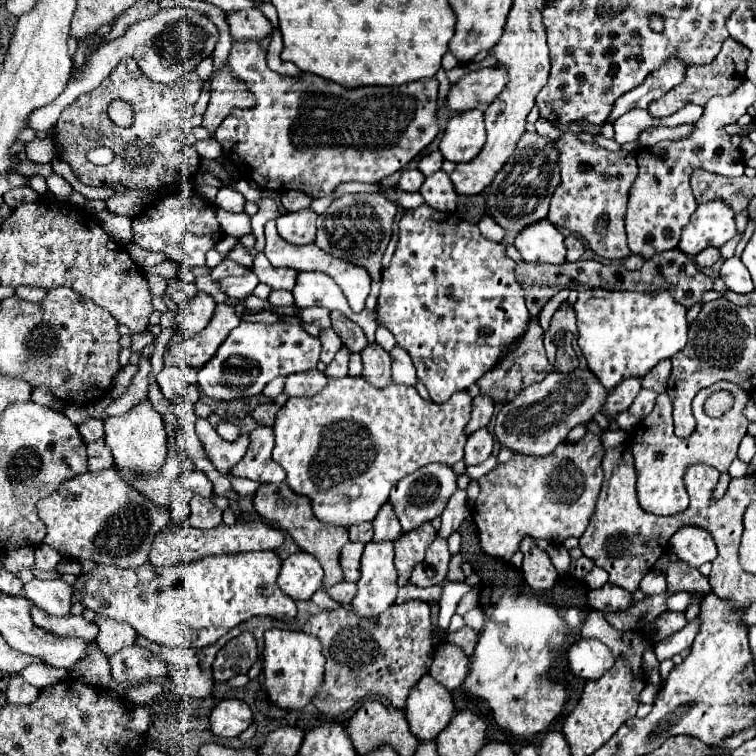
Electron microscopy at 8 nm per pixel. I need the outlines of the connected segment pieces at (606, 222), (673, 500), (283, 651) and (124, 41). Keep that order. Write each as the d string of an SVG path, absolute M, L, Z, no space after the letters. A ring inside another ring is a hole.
M566 134L556 142L556 150L560 154L560 172L562 180L552 194L548 220L554 226L576 230L588 242L588 246L602 258L626 258L630 256L630 248L624 232L624 216L626 202L632 182L636 180L638 166L636 156L632 152L610 152L600 148L598 144L580 142L574 134Z
M720 380L720 382L712 384L710 388L700 390L694 398L694 418L696 418L698 426L688 438L678 438L674 434L672 400L666 392L658 394L654 410L642 420L642 424L636 428L634 438L632 438L636 472L638 472L638 498L640 498L644 510L650 510L650 512L662 514L662 516L670 516L670 514L678 514L678 512L686 510L688 492L684 486L684 474L686 474L686 468L692 464L708 464L720 472L728 470L728 466L732 464L732 460L738 454L740 440L746 436L748 418L744 416L744 408L750 398L752 398L750 390L744 390L742 386L728 382L728 380ZM720 388L728 388L730 392L734 392L734 396L736 396L734 408L728 414L724 414L722 418L708 418L704 414L702 406L704 406L706 398L710 396L710 392L720 390Z
M270 628L264 634L264 676L266 690L274 704L282 708L304 708L322 684L324 654L322 642L302 630L278 630Z
M192 8L160 10L156 16L132 24L122 38L116 38L112 42L98 46L86 58L82 70L70 80L70 86L66 86L66 90L54 102L50 102L50 106L42 106L42 110L34 110L34 114L30 114L26 124L34 130L46 130L48 132L58 122L62 110L68 108L70 102L74 102L74 98L96 90L100 86L100 82L106 80L110 76L110 72L116 68L116 64L126 56L132 56L138 62L140 70L152 82L170 84L170 82L178 80L180 76L188 74L190 70L194 70L200 64L202 58L210 56L216 42L218 42L218 30L202 12L192 10Z

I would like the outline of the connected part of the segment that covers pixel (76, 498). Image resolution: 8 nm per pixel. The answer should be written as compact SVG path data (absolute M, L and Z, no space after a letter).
M100 470L100 472L84 472L82 476L74 476L62 486L54 490L54 494L42 498L38 504L38 516L46 524L46 544L58 550L62 556L70 558L84 558L96 564L116 564L122 568L136 568L148 562L148 552L152 546L154 536L170 522L170 512L162 506L156 506L150 498L134 490L134 486L126 484L124 478L114 470Z

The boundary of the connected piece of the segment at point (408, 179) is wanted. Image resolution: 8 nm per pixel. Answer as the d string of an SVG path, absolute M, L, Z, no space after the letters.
M412 168L412 170L404 170L402 172L402 176L398 180L398 188L402 192L418 192L420 186L422 186L422 182L424 182L422 174L416 168Z

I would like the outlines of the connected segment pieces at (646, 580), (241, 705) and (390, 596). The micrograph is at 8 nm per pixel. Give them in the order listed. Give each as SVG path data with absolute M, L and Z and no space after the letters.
M650 570L650 572L642 578L642 582L640 582L640 590L646 592L648 596L666 592L666 574L662 574L662 572L658 572L658 570Z
M226 698L210 714L210 730L218 738L234 738L252 724L252 710L244 700Z
M368 542L364 548L364 556L360 560L360 580L356 582L358 592L352 600L352 610L362 618L374 618L386 612L394 602L398 594L398 570L394 566L394 546L390 544L376 544Z

